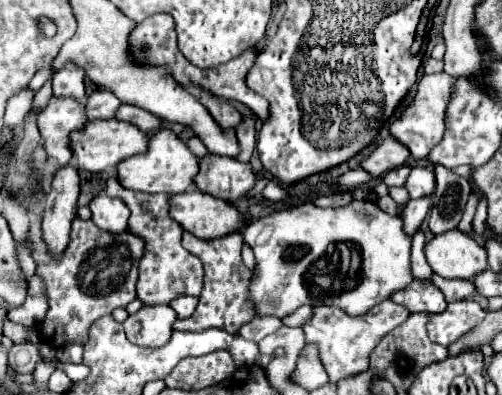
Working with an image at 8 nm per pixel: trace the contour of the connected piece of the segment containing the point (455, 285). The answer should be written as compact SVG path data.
M432 274L432 282L444 292L446 302L466 300L474 294L474 284L470 280L446 280L438 274Z

